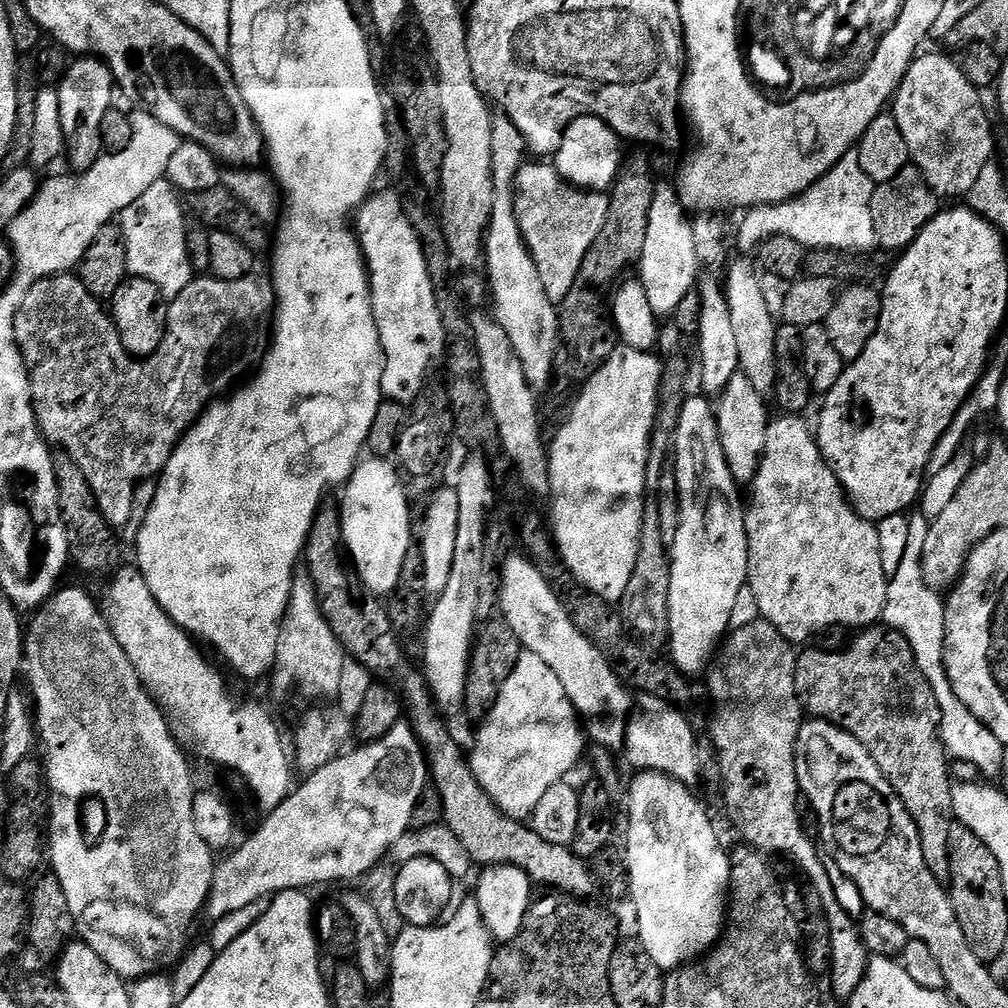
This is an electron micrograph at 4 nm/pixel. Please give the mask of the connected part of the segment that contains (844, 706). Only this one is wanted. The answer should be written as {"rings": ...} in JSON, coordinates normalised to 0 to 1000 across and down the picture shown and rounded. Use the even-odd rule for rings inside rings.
{"rings":[[[862,621],[856,624],[850,631],[853,632],[838,647],[797,648],[795,646],[793,648],[793,655],[791,657],[791,685],[797,701],[800,703],[803,711],[811,714],[821,714],[825,718],[830,718],[833,722],[839,722],[844,730],[851,732],[851,736],[855,736],[855,740],[861,742],[863,752],[867,752],[867,756],[875,764],[875,768],[883,776],[883,780],[891,788],[893,795],[899,800],[899,804],[911,823],[911,831],[915,835],[915,851],[919,851],[919,859],[923,863],[923,867],[927,867],[927,871],[931,874],[943,874],[942,819],[946,816],[944,808],[944,783],[946,781],[946,774],[942,769],[942,751],[937,744],[936,736],[933,735],[935,708],[931,700],[931,692],[927,692],[927,685],[923,685],[923,677],[919,677],[919,669],[915,669],[915,665],[911,665],[911,657],[907,653],[907,645],[903,645],[903,637],[899,637],[899,633],[895,633],[895,629],[891,629],[888,625],[880,621]]]}

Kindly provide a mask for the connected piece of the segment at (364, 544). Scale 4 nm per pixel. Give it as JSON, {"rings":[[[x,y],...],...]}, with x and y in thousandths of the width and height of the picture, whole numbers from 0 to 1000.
{"rings":[[[381,454],[363,456],[354,459],[349,467],[340,485],[341,497],[336,497],[335,503],[341,527],[341,542],[358,579],[368,590],[381,593],[392,587],[395,573],[399,569],[399,558],[403,558],[403,546],[407,546],[411,539],[409,502],[394,461]]]}

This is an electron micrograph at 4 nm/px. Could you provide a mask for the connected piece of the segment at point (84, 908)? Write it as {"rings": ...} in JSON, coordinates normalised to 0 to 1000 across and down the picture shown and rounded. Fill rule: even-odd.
{"rings":[[[63,581],[34,612],[36,616],[32,620],[29,618],[26,623],[23,658],[26,660],[26,669],[28,665],[28,679],[32,682],[30,690],[34,695],[35,721],[38,723],[42,742],[44,738],[42,757],[51,787],[50,824],[46,829],[46,845],[50,850],[50,857],[52,853],[51,864],[64,884],[65,895],[68,896],[74,917],[74,928],[82,936],[89,938],[93,946],[97,946],[97,950],[101,950],[101,954],[105,954],[105,958],[109,958],[109,962],[113,962],[125,974],[142,972],[145,968],[163,962],[166,956],[174,957],[184,947],[183,936],[187,933],[187,920],[197,905],[199,908],[203,904],[210,882],[210,872],[214,866],[215,854],[210,853],[212,843],[200,831],[200,827],[196,827],[196,819],[192,815],[192,792],[195,783],[190,782],[190,766],[187,763],[186,752],[183,751],[184,743],[177,737],[159,699],[147,689],[147,684],[139,678],[133,661],[129,661],[129,653],[125,653],[121,641],[117,641],[107,620],[107,613],[96,596],[94,599],[79,583]]]}

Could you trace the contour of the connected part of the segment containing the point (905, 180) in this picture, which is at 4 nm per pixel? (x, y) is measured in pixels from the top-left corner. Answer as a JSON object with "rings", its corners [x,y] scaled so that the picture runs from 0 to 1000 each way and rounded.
{"rings":[[[908,165],[896,167],[883,181],[870,183],[865,193],[865,215],[869,229],[869,241],[886,252],[905,243],[913,229],[934,209],[935,198],[919,181],[917,172]]]}

